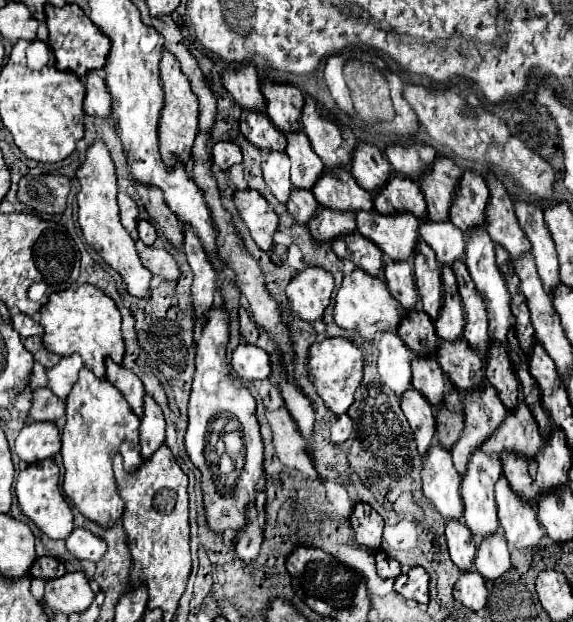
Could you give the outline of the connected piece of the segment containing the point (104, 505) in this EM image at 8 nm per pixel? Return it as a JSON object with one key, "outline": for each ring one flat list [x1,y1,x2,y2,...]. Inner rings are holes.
{"outline":[[82,367,80,377,66,399,66,425,62,429,62,459,64,459,64,493,74,501,80,513,96,523,98,527,112,527,120,521,124,513,124,501,118,495,114,473,112,473,112,459,114,455,122,455,124,469,136,471,144,461,156,453,164,445,166,439,166,423,158,403,146,395,144,397,144,417,142,425,140,419,132,413,126,399,120,391,106,379,98,379,90,369],[140,427,140,439,138,439],[142,447,142,455,140,455]]}

